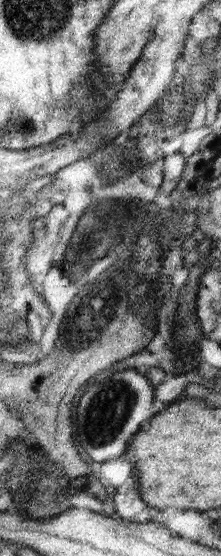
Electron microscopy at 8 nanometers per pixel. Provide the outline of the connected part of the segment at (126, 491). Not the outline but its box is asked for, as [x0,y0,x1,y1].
[113,472,148,522]

